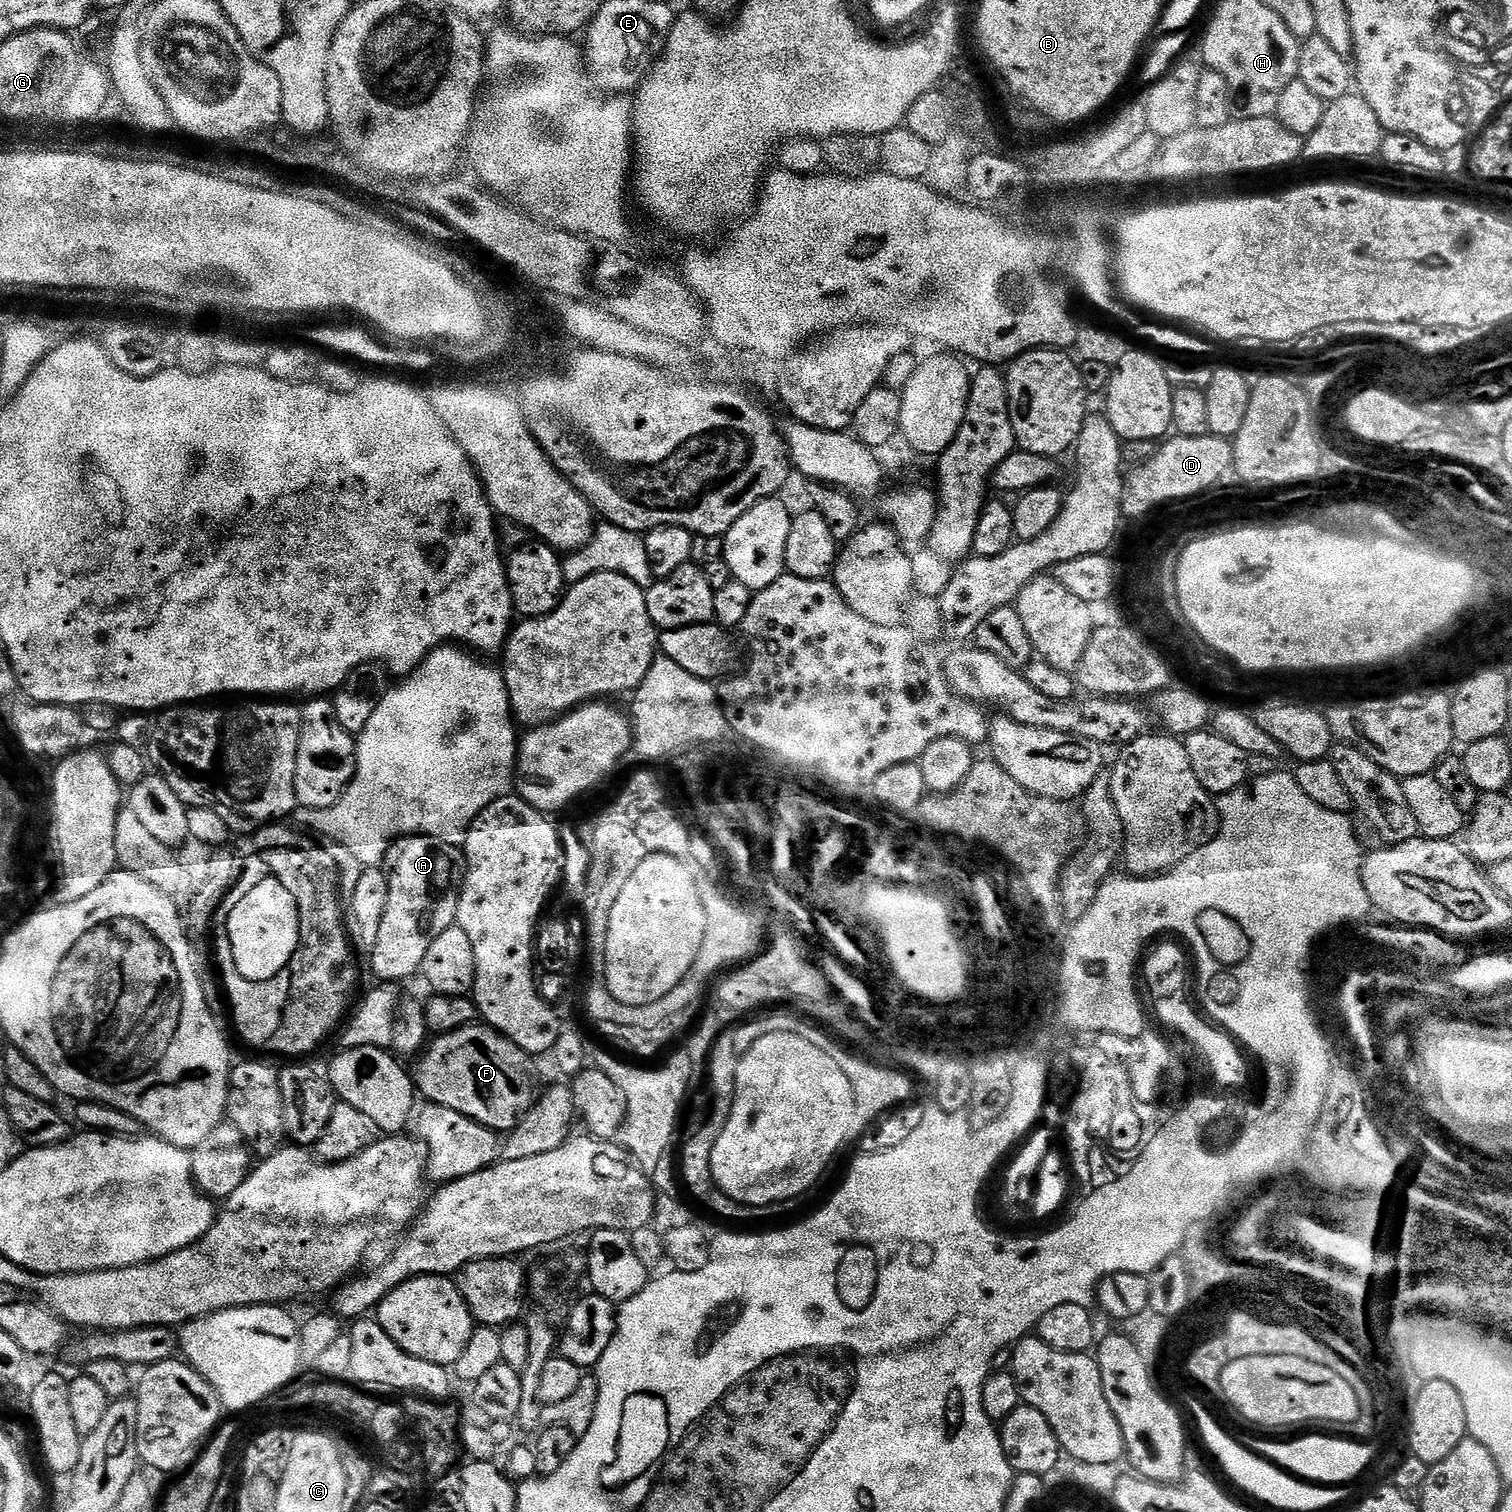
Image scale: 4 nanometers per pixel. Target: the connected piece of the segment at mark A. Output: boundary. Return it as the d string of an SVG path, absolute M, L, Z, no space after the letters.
M402 836L388 845L388 853L384 855L383 867L388 873L390 898L386 898L386 914L382 914L382 926L378 926L378 942L370 954L372 972L380 982L401 982L407 976L421 971L426 958L426 950L430 950L434 938L442 934L442 930L456 924L460 888L464 884L464 853L457 845L442 842L429 836Z

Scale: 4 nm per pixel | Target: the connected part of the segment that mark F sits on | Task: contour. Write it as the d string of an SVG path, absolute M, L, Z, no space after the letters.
M487 1026L476 1027L459 1028L457 1032L437 1035L433 1039L436 1041L433 1044L431 1041L427 1045L426 1051L423 1053L424 1060L415 1061L417 1064L416 1072L414 1071L414 1084L419 1095L425 1101L441 1104L450 1110L458 1110L458 1114L466 1114L471 1120L476 1120L482 1126L492 1128L501 1134L508 1134L522 1122L524 1116L538 1099L536 1080L532 1077L533 1057L516 1044L511 1044L499 1032Z

